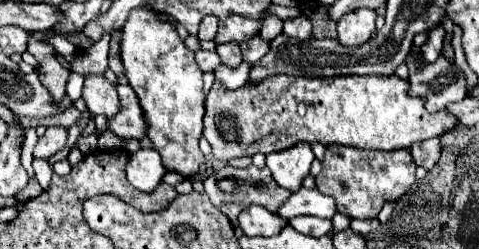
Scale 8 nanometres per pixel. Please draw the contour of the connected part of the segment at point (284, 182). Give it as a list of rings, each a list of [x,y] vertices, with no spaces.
[[[297,143],[285,151],[269,153],[267,155],[267,167],[273,173],[273,179],[279,187],[297,193],[301,189],[301,181],[305,175],[309,175],[311,163],[315,155],[311,151],[311,145]]]

